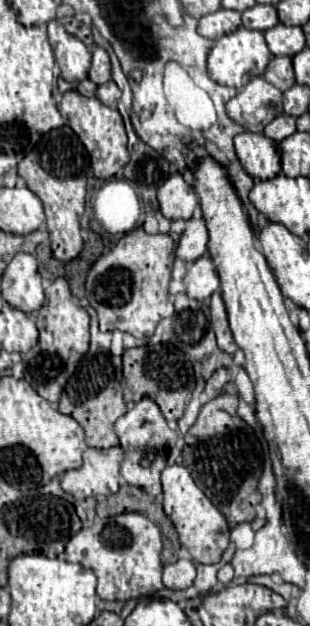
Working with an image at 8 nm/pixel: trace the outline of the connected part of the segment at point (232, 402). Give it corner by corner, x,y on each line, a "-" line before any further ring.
220,394
208,404
204,404
196,424
184,436
184,452
182,452
184,466
190,470
194,482
210,498
210,502
224,514
230,528
242,522
252,522
256,518
256,506
260,502
258,480
262,476
262,448
252,428
236,414
236,408
238,408
238,394

